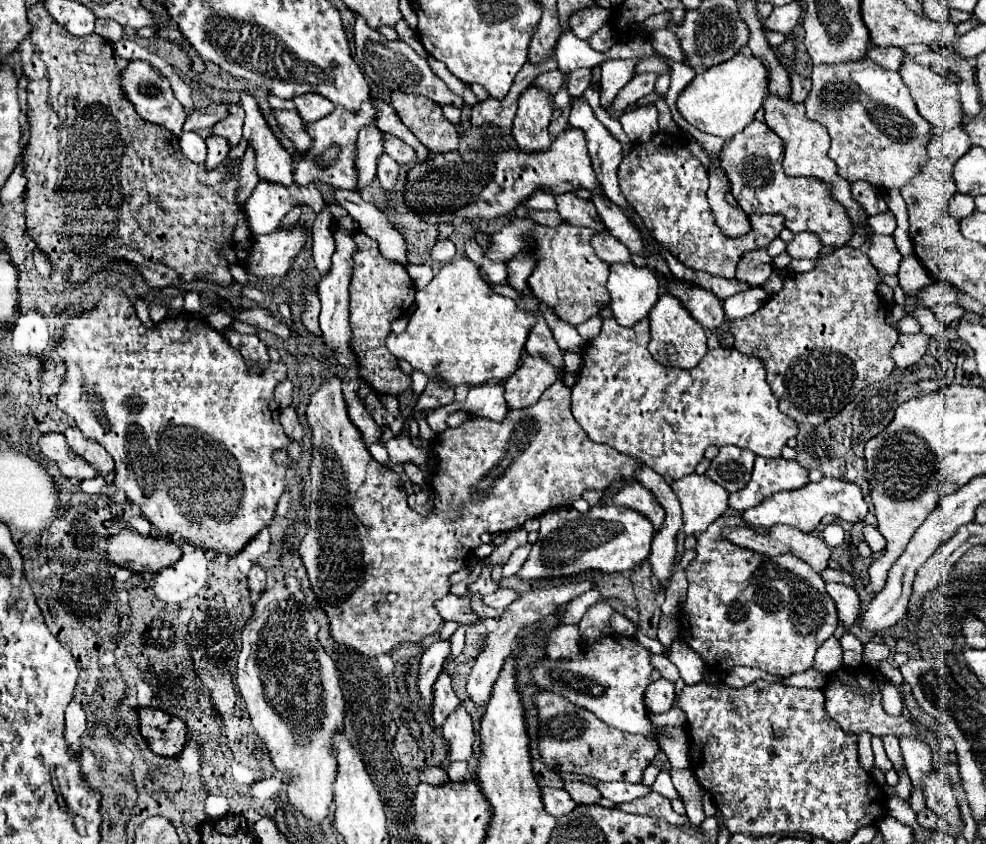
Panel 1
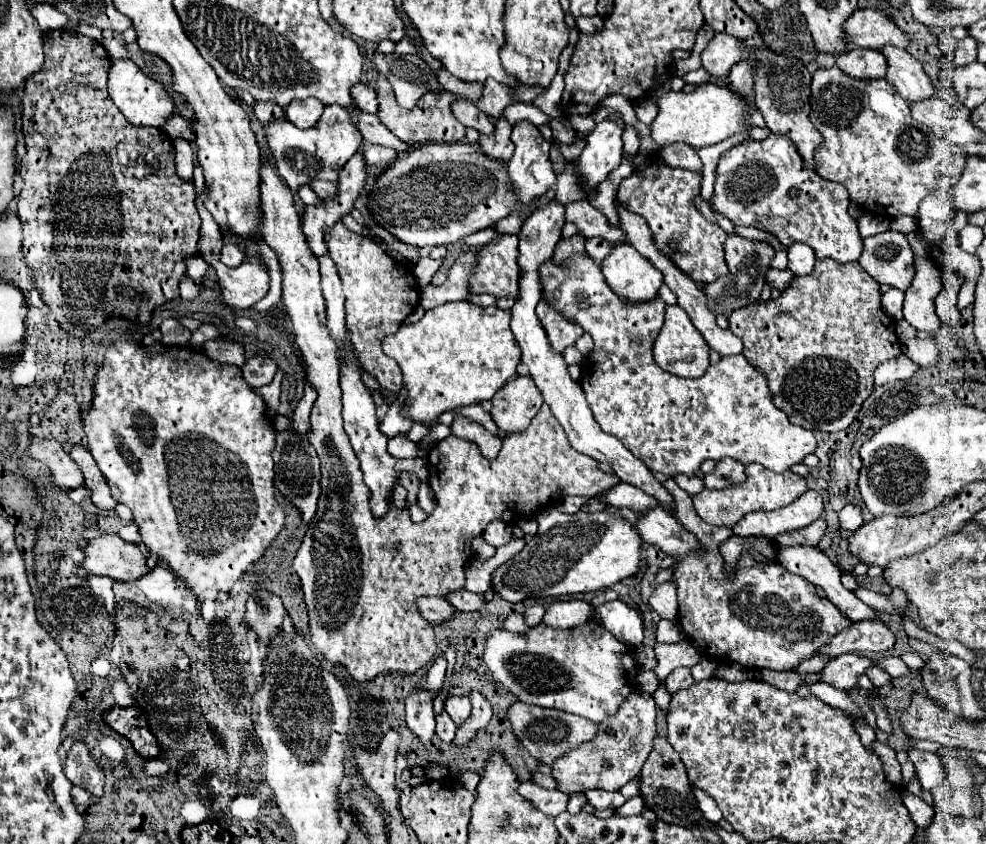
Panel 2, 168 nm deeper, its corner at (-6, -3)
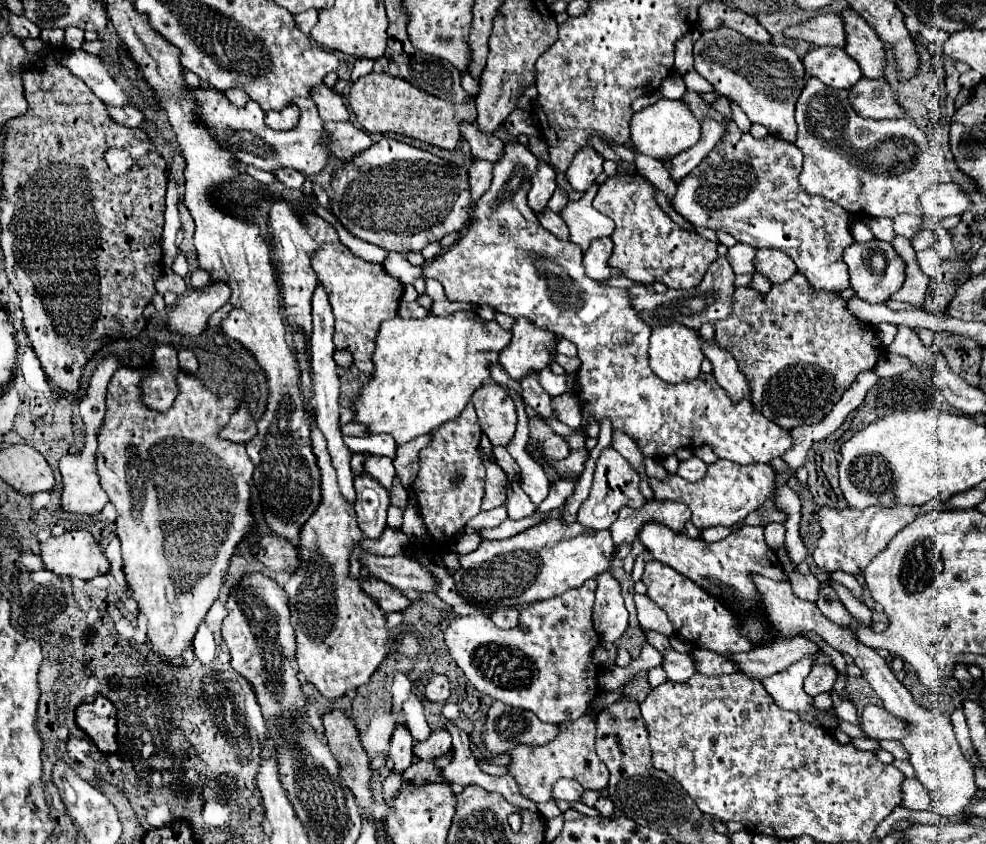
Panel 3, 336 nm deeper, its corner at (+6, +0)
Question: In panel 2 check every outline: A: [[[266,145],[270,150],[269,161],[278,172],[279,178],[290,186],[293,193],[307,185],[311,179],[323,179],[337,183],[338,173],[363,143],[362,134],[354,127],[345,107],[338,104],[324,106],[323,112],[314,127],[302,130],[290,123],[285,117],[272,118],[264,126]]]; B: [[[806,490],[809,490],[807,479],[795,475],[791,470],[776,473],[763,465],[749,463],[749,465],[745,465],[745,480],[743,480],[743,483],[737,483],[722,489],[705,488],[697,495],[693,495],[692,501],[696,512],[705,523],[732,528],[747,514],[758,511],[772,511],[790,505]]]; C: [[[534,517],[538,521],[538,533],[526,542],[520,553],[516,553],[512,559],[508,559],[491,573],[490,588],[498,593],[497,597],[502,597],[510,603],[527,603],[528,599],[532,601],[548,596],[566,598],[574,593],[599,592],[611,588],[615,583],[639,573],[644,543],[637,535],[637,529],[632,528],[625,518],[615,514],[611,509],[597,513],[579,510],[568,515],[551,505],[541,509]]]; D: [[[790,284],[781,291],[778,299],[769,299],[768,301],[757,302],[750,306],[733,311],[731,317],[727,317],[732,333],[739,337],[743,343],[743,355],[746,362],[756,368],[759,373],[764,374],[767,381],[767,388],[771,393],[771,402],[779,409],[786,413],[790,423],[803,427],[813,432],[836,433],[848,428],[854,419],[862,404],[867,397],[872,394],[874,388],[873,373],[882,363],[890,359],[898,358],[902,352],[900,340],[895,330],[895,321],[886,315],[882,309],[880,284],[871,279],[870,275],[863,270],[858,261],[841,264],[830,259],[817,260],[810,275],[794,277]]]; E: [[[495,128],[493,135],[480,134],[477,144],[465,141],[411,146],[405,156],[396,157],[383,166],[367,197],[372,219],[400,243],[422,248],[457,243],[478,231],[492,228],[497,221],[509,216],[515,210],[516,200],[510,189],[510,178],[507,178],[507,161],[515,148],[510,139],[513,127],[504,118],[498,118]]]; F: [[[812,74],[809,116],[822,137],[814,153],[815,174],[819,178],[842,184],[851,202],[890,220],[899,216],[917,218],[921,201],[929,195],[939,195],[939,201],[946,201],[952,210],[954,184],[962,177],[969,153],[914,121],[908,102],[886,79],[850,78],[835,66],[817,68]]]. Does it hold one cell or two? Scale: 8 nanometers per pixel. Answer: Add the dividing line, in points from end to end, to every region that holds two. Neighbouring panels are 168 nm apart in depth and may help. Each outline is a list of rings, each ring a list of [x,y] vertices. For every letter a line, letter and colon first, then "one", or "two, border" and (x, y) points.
A: one
B: one
C: one
D: one
E: two, border (477, 143), (487, 157), (496, 161), (506, 162)
F: one

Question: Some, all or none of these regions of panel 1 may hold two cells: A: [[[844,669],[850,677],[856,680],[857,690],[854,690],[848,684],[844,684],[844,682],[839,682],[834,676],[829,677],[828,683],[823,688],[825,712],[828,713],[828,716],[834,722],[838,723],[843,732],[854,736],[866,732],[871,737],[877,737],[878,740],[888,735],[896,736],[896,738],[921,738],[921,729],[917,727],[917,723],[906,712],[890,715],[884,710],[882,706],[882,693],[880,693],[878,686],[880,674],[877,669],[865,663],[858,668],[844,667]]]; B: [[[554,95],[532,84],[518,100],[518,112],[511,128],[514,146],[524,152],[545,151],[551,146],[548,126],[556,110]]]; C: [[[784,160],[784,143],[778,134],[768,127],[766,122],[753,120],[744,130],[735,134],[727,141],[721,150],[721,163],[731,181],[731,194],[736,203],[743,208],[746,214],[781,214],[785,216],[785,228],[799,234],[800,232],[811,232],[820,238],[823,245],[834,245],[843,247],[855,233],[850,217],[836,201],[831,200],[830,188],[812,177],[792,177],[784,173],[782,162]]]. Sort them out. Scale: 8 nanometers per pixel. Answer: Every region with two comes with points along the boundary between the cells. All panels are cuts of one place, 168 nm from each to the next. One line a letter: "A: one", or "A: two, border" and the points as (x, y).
A: one
B: one
C: one

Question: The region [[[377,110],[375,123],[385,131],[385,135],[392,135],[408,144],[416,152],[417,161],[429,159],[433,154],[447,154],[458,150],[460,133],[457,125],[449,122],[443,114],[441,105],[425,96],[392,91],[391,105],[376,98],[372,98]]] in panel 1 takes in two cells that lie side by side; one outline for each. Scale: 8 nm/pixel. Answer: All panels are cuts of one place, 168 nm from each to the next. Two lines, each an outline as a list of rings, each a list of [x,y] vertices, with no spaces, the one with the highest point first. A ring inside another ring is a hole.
[[[392,91],[391,105],[404,125],[427,146],[433,154],[458,150],[460,133],[449,122],[441,105],[425,96]]]
[[[372,98],[373,105],[377,110],[375,123],[385,131],[385,135],[392,135],[408,144],[416,152],[417,161],[429,159],[433,156],[427,146],[424,146],[414,133],[412,133],[404,122],[400,120],[392,105],[376,98]]]

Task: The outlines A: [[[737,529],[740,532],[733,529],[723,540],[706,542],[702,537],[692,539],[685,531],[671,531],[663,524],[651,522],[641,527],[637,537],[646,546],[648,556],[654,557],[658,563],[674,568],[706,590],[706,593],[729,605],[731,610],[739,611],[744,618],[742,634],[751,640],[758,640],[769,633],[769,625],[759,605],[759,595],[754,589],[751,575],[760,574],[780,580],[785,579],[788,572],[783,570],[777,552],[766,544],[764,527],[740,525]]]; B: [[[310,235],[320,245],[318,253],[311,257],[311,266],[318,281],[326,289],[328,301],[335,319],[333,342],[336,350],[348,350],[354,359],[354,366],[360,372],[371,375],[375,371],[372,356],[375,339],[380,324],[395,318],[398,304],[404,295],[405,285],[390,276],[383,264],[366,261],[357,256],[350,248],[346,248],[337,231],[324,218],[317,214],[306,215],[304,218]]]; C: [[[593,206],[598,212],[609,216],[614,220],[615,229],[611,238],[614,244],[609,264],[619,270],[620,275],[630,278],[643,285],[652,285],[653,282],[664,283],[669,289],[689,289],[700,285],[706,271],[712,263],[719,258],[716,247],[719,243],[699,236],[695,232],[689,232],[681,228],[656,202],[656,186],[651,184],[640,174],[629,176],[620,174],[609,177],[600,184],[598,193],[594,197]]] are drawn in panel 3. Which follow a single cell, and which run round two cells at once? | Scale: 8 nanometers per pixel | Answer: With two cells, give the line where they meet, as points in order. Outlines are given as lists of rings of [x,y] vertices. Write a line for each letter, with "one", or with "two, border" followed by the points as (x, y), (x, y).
A: one
B: one
C: one

